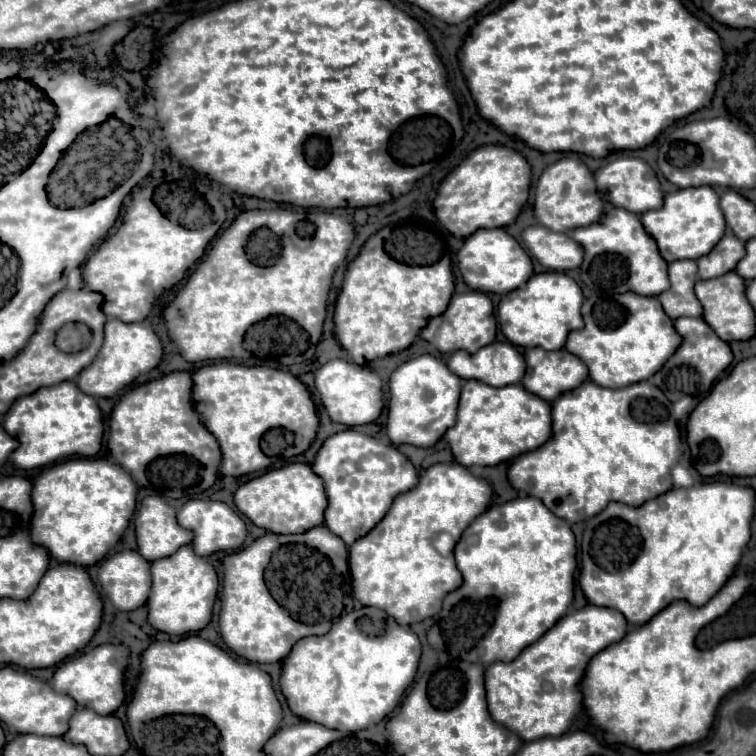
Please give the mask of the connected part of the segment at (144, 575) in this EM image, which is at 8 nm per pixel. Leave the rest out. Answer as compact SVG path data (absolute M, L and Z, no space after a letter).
M133 549L105 559L99 569L99 583L119 611L133 611L145 605L151 591L149 567L149 561Z

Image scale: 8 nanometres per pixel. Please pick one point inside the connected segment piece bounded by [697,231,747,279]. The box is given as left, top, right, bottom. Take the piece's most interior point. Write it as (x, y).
(729, 251)

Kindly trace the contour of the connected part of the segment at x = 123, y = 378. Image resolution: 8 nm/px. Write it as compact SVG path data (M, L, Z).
M111 317L105 323L105 343L103 343L97 359L79 373L77 385L79 385L79 389L83 389L83 393L87 393L91 397L113 397L123 387L131 385L141 373L153 371L161 359L163 359L163 345L149 323L145 323L145 321L123 323L123 321Z

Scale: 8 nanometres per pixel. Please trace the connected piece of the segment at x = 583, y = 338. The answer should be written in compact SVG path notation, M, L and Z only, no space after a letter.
M621 293L597 299L595 303L587 301L583 305L583 321L585 321L583 329L569 333L565 349L575 357L579 357L589 367L589 377L603 387L627 387L649 379L663 367L663 361L667 361L667 357L671 357L671 353L675 353L675 349L679 347L679 333L675 333L673 319L667 317L657 297Z

